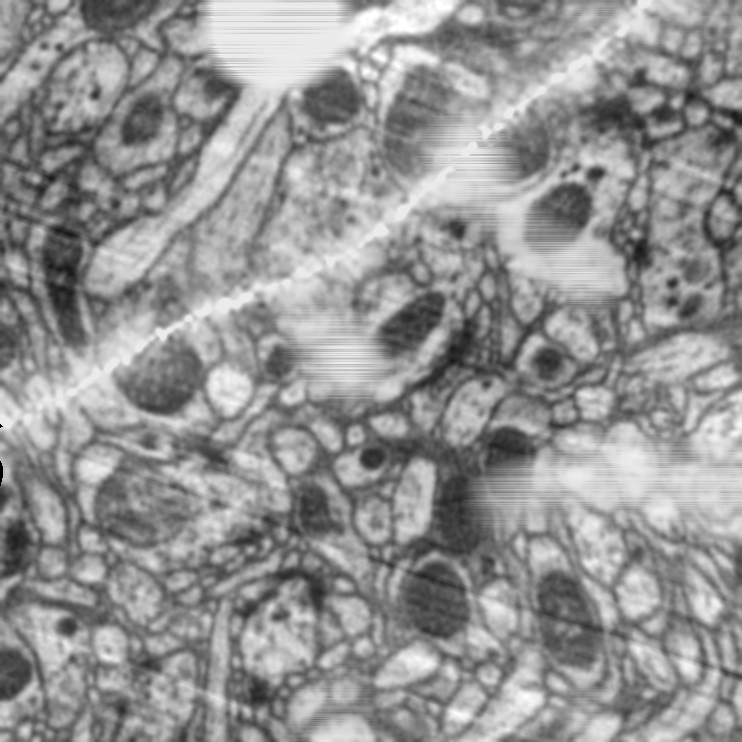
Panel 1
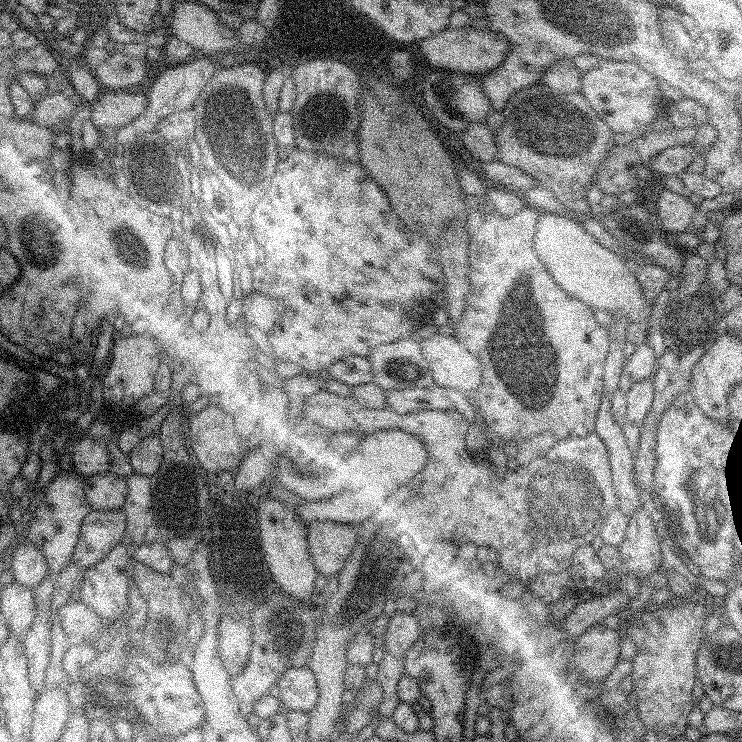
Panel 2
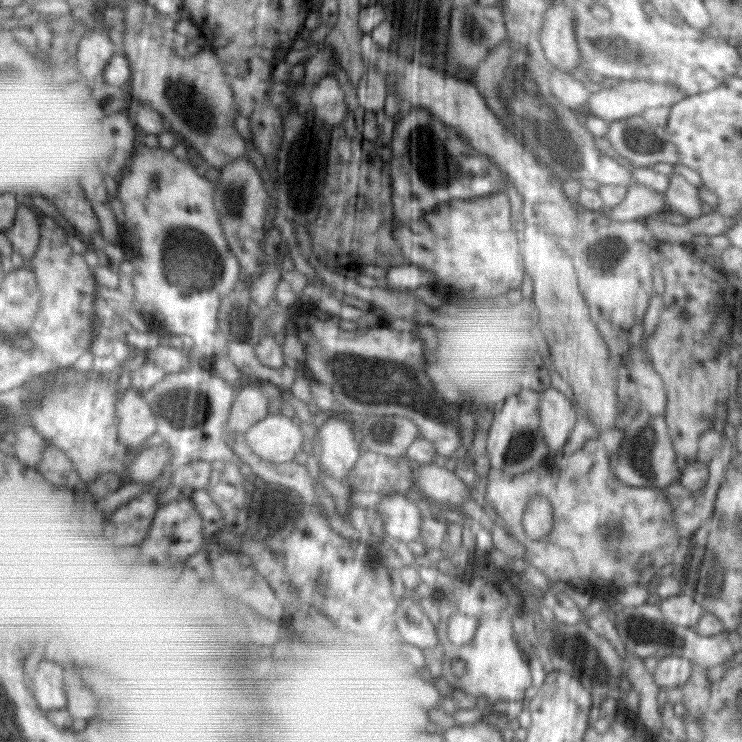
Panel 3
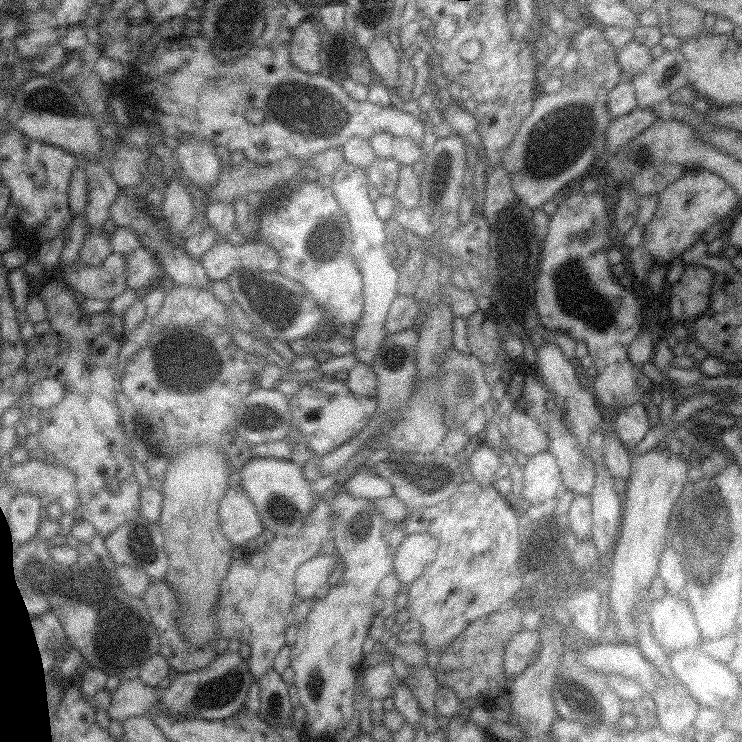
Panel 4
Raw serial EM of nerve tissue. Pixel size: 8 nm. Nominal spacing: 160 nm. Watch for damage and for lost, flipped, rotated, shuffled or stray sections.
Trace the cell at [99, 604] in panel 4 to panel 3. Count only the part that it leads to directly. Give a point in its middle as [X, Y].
[711, 564]

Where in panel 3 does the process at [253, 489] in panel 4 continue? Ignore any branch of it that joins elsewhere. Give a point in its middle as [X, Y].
[515, 443]

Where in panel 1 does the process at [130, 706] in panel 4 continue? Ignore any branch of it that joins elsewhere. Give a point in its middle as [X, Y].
[90, 570]

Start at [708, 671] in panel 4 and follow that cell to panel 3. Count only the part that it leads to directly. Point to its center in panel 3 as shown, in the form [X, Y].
[177, 536]

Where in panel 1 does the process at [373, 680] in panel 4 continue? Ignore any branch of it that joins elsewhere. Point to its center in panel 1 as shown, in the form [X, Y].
[353, 612]

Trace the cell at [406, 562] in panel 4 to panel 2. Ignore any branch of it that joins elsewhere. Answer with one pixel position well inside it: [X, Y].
[330, 544]

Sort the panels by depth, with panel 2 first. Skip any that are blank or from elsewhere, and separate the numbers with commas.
2, 1, 3, 4

